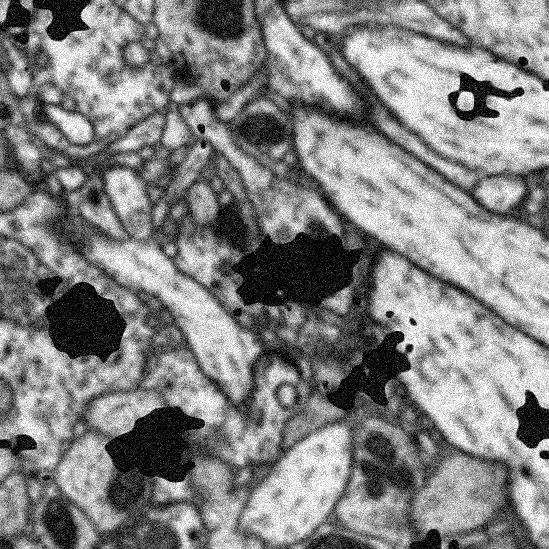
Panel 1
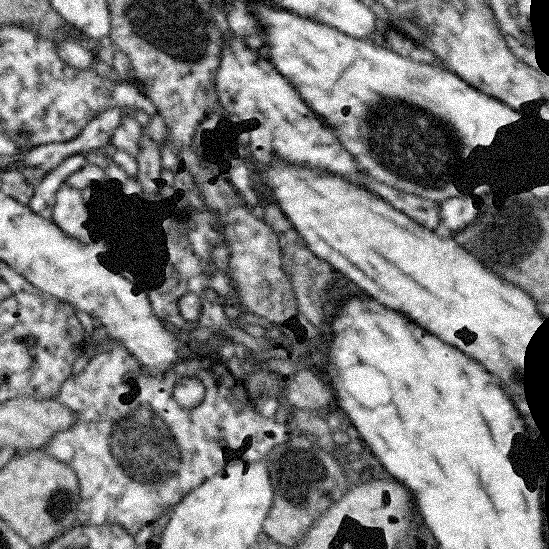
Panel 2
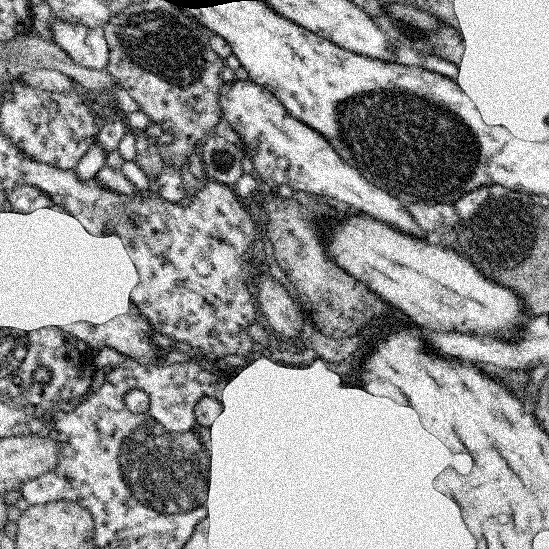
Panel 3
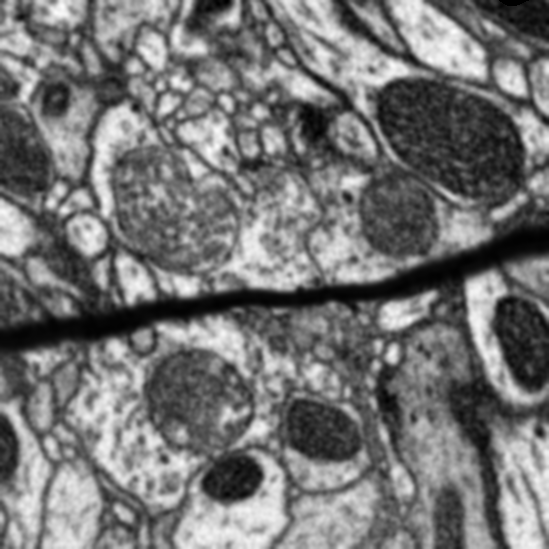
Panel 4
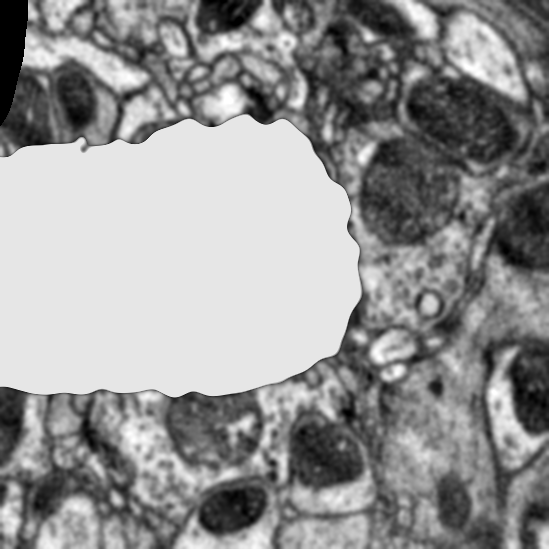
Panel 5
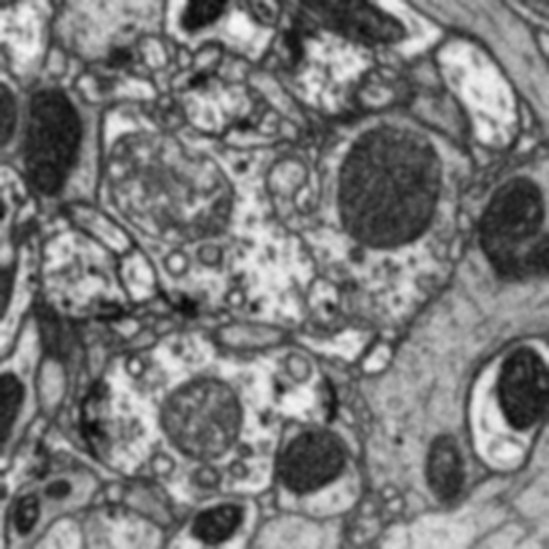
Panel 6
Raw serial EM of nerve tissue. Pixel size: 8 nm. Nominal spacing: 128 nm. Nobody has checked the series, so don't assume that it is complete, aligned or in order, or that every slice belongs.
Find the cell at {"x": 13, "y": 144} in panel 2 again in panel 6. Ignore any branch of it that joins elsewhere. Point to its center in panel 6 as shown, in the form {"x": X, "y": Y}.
{"x": 181, "y": 190}

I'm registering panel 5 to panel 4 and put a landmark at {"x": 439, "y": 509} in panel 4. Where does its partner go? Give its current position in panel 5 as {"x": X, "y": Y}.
{"x": 447, "y": 527}

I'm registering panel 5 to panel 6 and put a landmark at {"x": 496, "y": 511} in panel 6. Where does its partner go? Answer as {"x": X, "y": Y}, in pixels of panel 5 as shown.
{"x": 502, "y": 520}

